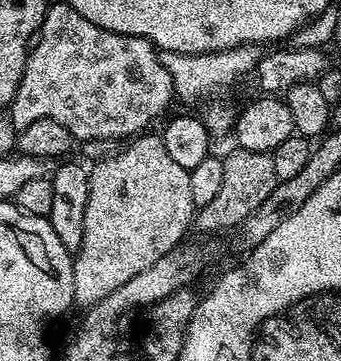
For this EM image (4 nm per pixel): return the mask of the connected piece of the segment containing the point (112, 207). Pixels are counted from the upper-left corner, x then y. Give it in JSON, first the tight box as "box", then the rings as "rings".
{"box":[73,132,197,308],"rings":[[[144,132],[132,137],[124,150],[103,158],[89,173],[89,204],[85,206],[85,236],[81,248],[74,255],[73,292],[74,305],[86,308],[105,300],[111,292],[121,288],[121,284],[133,280],[137,272],[157,264],[161,256],[175,249],[184,241],[187,229],[193,226],[197,218],[197,207],[189,189],[189,171],[174,162],[165,149],[162,137],[158,133]]]}

